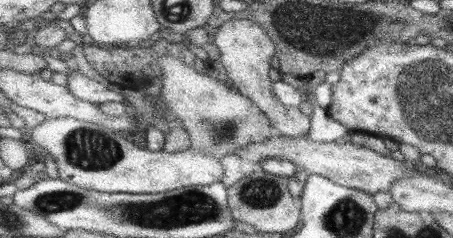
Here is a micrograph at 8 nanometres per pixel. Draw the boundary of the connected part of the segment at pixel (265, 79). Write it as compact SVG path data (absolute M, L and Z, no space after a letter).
M244 17L224 23L218 28L214 39L221 51L220 61L229 81L232 81L232 87L250 97L270 117L278 134L291 138L306 136L311 129L311 117L305 115L300 108L286 107L274 96L274 82L269 79L269 71L271 59L277 53L277 46L269 39L267 31L255 21Z

